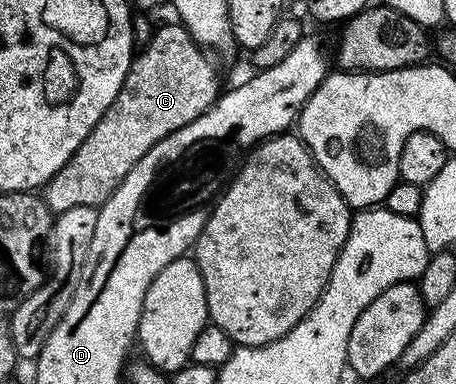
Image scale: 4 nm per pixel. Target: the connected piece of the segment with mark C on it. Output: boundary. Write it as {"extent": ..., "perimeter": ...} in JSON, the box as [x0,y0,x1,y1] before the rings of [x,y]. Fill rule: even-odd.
{"extent":[40,22,220,214],"perimeter":[[[181,22],[166,24],[154,32],[154,37],[146,44],[146,49],[139,51],[130,61],[130,69],[124,78],[124,86],[120,86],[120,94],[112,98],[112,106],[104,110],[104,118],[92,126],[92,134],[80,142],[76,154],[56,170],[56,174],[41,189],[40,195],[51,212],[57,214],[64,210],[72,210],[72,206],[92,206],[98,208],[124,182],[128,170],[160,142],[160,138],[168,138],[172,130],[180,130],[180,126],[188,126],[200,114],[204,114],[216,103],[220,95],[218,88],[218,72],[214,69],[215,61],[193,40]]]}

